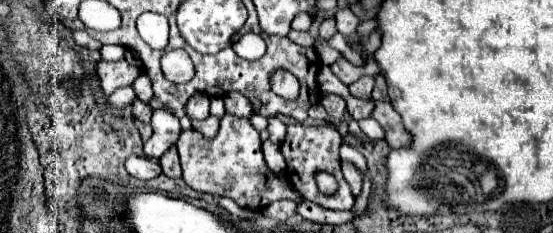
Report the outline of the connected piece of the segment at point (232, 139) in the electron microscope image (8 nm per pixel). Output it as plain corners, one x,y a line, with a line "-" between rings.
224,114
220,118
220,130
214,140
204,140
204,136
194,128
184,130
176,142
176,148
184,170
182,178
196,192
232,198
238,206
250,210
264,210
268,204
286,198
294,198
296,204
304,202
304,196
300,192
292,190
284,178
280,180
274,176
266,166
262,156
262,140
258,130
250,124
250,118

